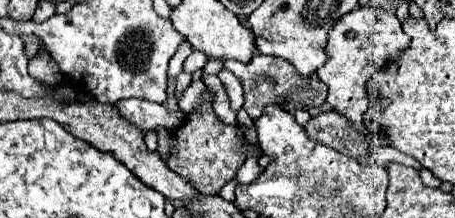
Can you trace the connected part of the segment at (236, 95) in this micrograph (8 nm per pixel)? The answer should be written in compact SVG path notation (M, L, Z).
M225 68L217 76L225 84L225 88L227 88L227 94L229 94L229 100L231 100L231 108L237 112L243 106L243 88L241 88L241 82L229 70L225 70Z

